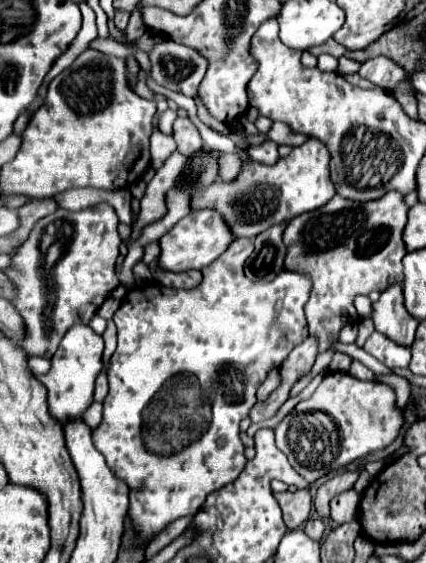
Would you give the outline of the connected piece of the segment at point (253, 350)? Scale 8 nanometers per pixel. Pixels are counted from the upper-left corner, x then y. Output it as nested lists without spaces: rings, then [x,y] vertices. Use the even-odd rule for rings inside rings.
[[[237,238],[229,244],[229,248],[209,266],[205,266],[203,272],[203,282],[197,290],[165,290],[165,286],[159,284],[147,284],[147,286],[137,286],[131,290],[121,308],[115,312],[113,322],[119,332],[119,344],[117,350],[111,356],[109,362],[109,394],[103,400],[103,420],[97,428],[93,428],[93,444],[95,448],[105,456],[107,466],[111,472],[123,480],[129,486],[129,518],[133,522],[133,530],[139,536],[139,540],[151,542],[157,534],[161,534],[171,522],[183,518],[183,516],[193,516],[197,510],[203,506],[205,498],[209,492],[219,490],[221,486],[235,482],[241,470],[245,468],[247,458],[243,456],[243,442],[239,438],[239,422],[249,414],[251,406],[257,402],[255,400],[255,390],[259,384],[267,378],[269,370],[281,366],[281,362],[287,358],[287,354],[293,350],[293,346],[301,344],[309,334],[307,334],[307,320],[303,314],[303,306],[309,298],[311,292],[311,282],[309,278],[293,272],[283,272],[278,274],[273,282],[267,284],[259,281],[253,282],[244,274],[245,261],[253,252],[253,242],[249,238]]]

